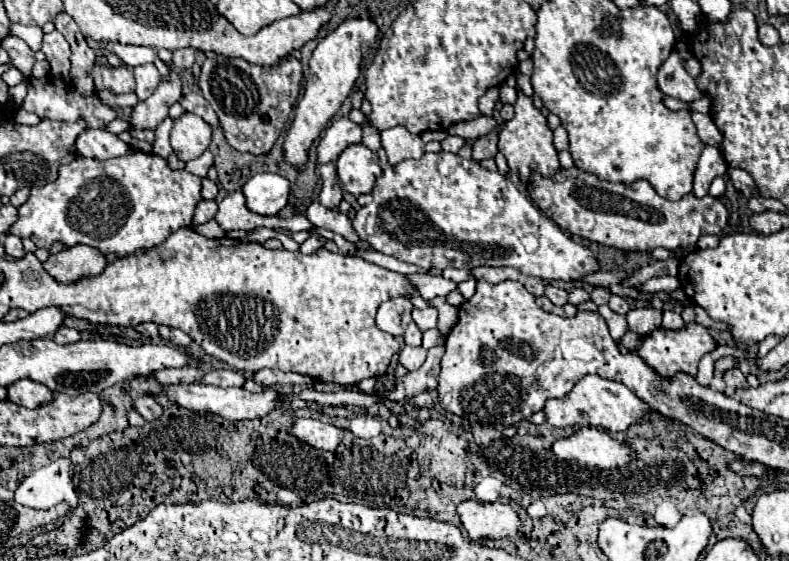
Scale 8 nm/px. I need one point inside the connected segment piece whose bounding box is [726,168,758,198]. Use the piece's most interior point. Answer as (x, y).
(742, 181)

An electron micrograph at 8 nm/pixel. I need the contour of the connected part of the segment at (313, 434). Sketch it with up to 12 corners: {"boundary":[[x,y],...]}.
{"boundary":[[298,418],[292,434],[318,450],[334,452],[342,428]]}

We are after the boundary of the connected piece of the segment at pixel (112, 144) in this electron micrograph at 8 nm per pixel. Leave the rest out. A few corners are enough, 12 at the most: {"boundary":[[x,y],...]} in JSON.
{"boundary":[[84,130],[76,148],[86,158],[108,160],[128,152],[108,130]]}

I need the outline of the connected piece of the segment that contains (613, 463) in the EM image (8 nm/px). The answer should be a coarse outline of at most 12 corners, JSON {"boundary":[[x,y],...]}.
{"boundary":[[580,428],[552,446],[578,466],[618,468],[636,454],[596,428]]}

